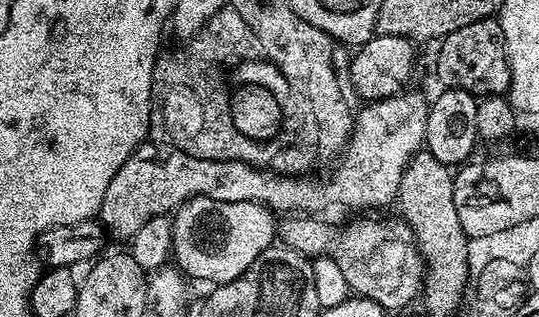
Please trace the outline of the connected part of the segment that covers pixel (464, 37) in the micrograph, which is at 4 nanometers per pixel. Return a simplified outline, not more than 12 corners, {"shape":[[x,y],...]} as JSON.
{"shape":[[481,18],[441,39],[438,78],[475,96],[510,89],[504,32]]}

